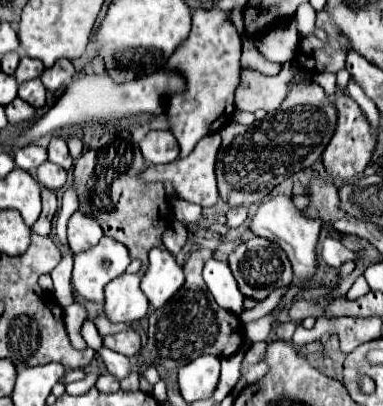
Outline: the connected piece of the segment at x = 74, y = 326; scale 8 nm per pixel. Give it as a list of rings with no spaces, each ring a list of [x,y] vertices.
[[[78,302],[70,304],[66,310],[64,310],[64,322],[66,322],[66,332],[70,336],[70,342],[76,346],[77,350],[86,348],[86,343],[80,335],[80,329],[84,320],[86,320],[86,308],[80,306]]]

